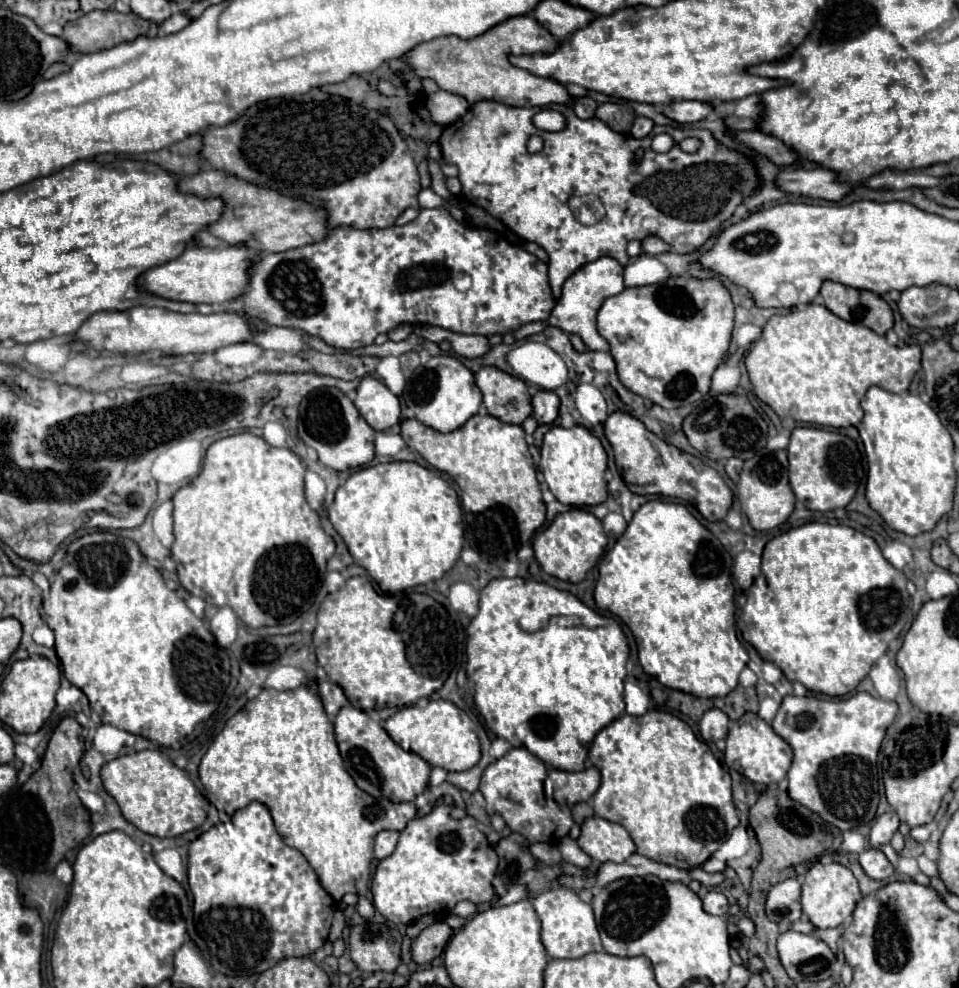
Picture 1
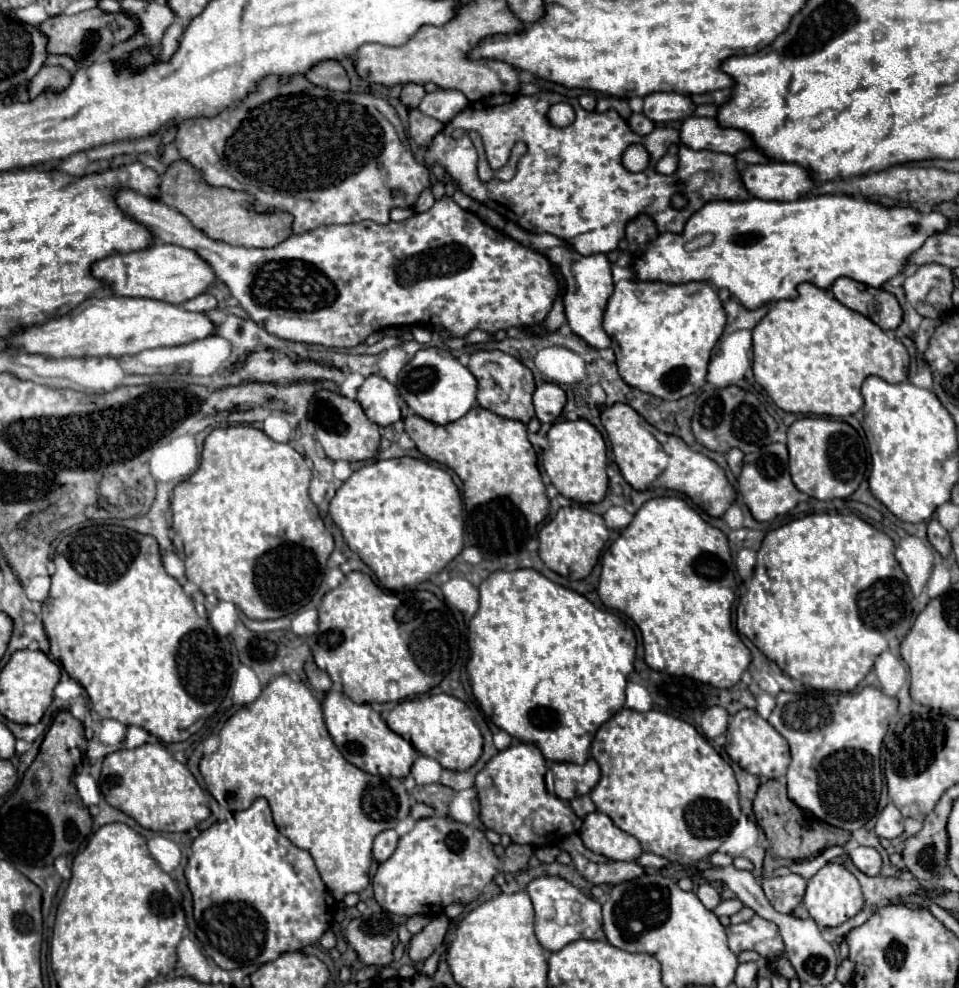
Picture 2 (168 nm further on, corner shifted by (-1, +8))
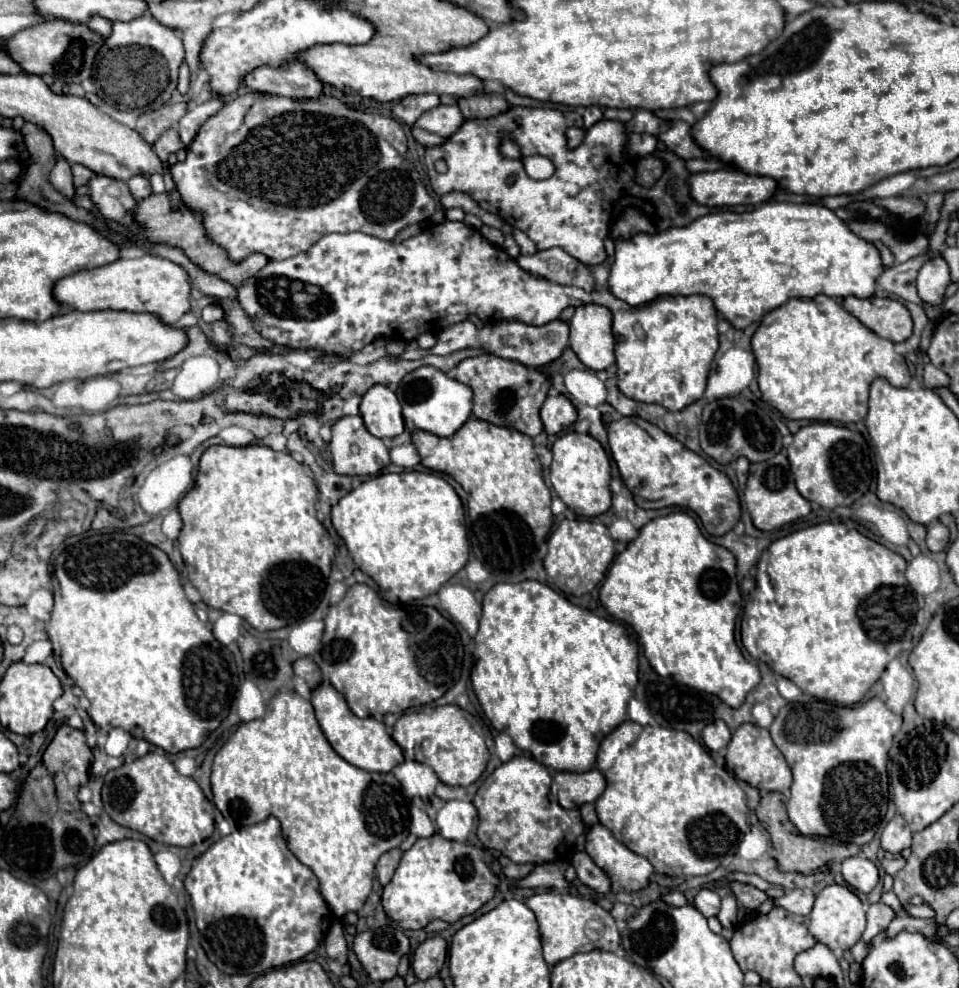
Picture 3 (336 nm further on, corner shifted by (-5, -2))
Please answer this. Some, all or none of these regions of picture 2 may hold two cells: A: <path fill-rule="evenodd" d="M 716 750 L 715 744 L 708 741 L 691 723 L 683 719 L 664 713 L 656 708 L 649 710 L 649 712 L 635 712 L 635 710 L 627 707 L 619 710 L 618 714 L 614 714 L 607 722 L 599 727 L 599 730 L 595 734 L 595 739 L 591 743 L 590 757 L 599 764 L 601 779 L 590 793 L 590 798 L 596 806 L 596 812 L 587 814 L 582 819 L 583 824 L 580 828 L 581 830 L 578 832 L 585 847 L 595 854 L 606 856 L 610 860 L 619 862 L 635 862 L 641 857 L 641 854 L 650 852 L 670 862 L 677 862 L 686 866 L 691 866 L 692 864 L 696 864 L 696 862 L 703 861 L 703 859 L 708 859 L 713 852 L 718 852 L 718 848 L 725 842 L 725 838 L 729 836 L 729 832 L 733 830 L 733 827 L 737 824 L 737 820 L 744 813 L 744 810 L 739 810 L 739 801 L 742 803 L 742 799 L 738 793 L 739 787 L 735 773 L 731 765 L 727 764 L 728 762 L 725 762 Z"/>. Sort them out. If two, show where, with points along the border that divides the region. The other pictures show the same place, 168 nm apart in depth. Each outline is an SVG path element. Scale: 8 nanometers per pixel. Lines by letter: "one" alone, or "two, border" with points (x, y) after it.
A: two, border (596, 811), (601, 811), (618, 827), (629, 833), (638, 842), (643, 852)

